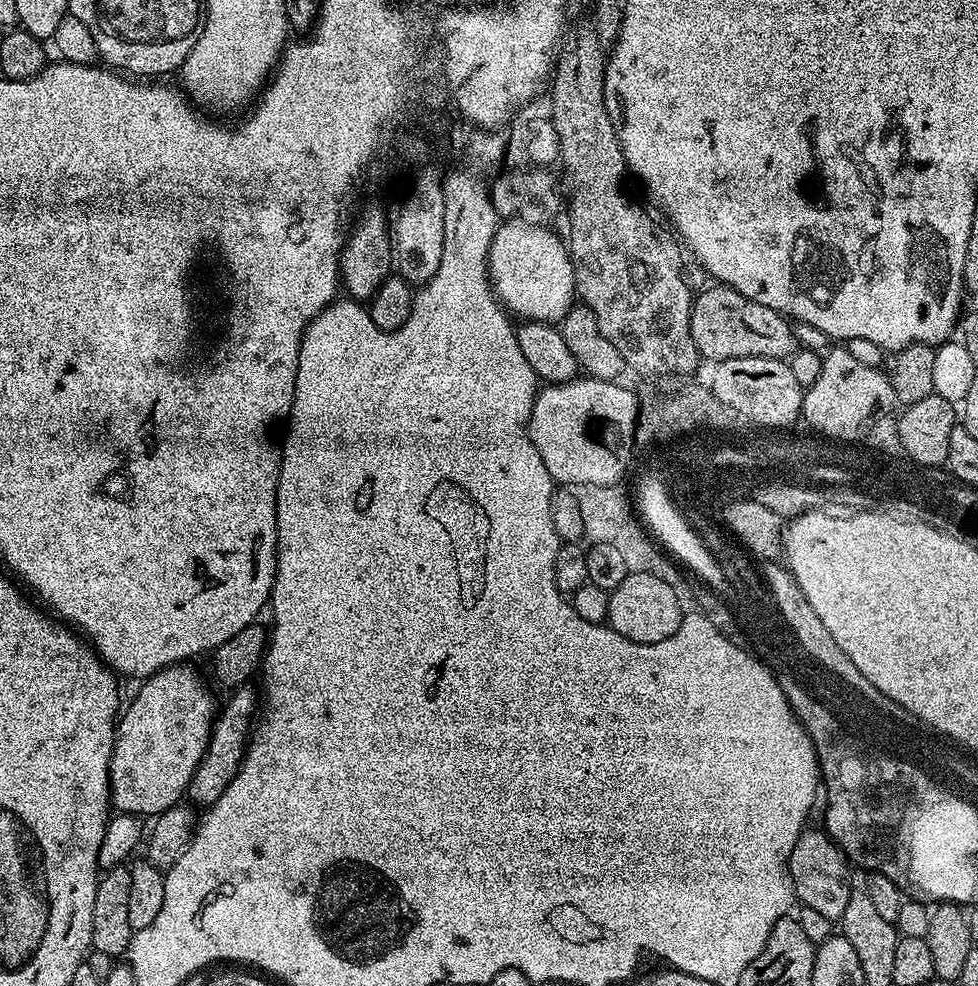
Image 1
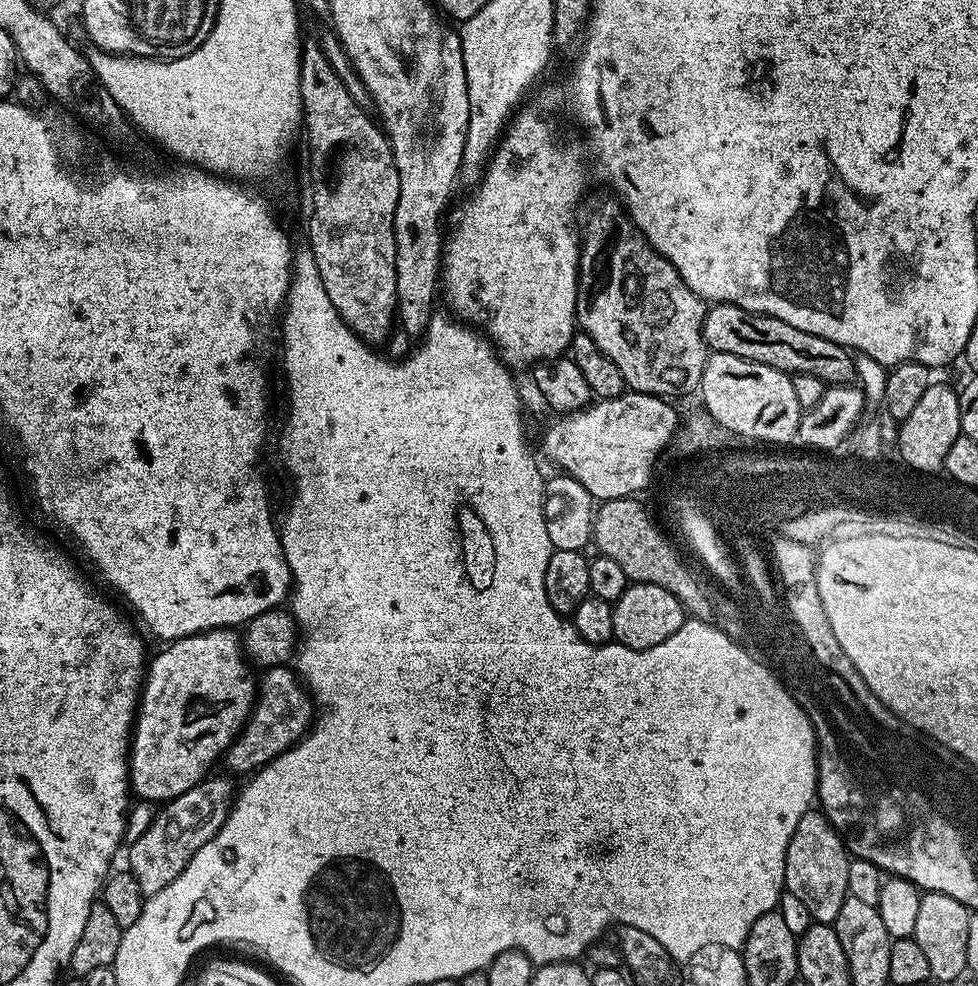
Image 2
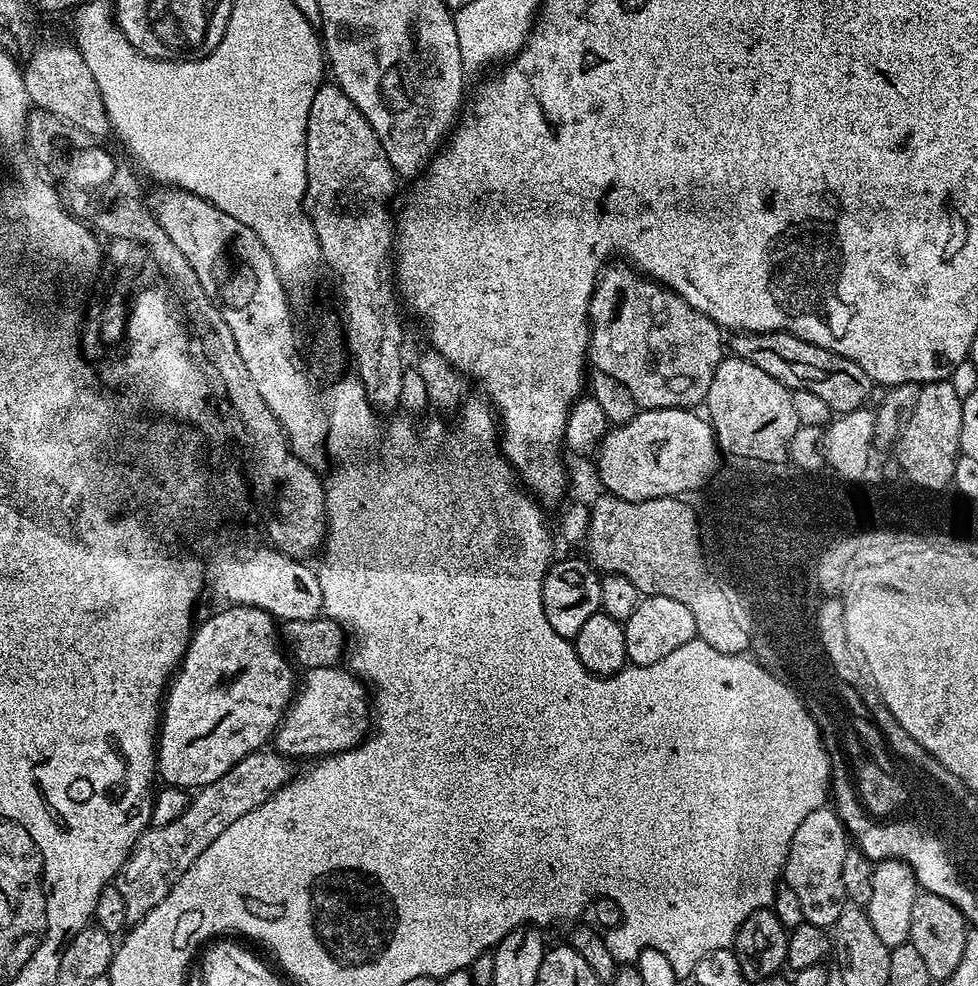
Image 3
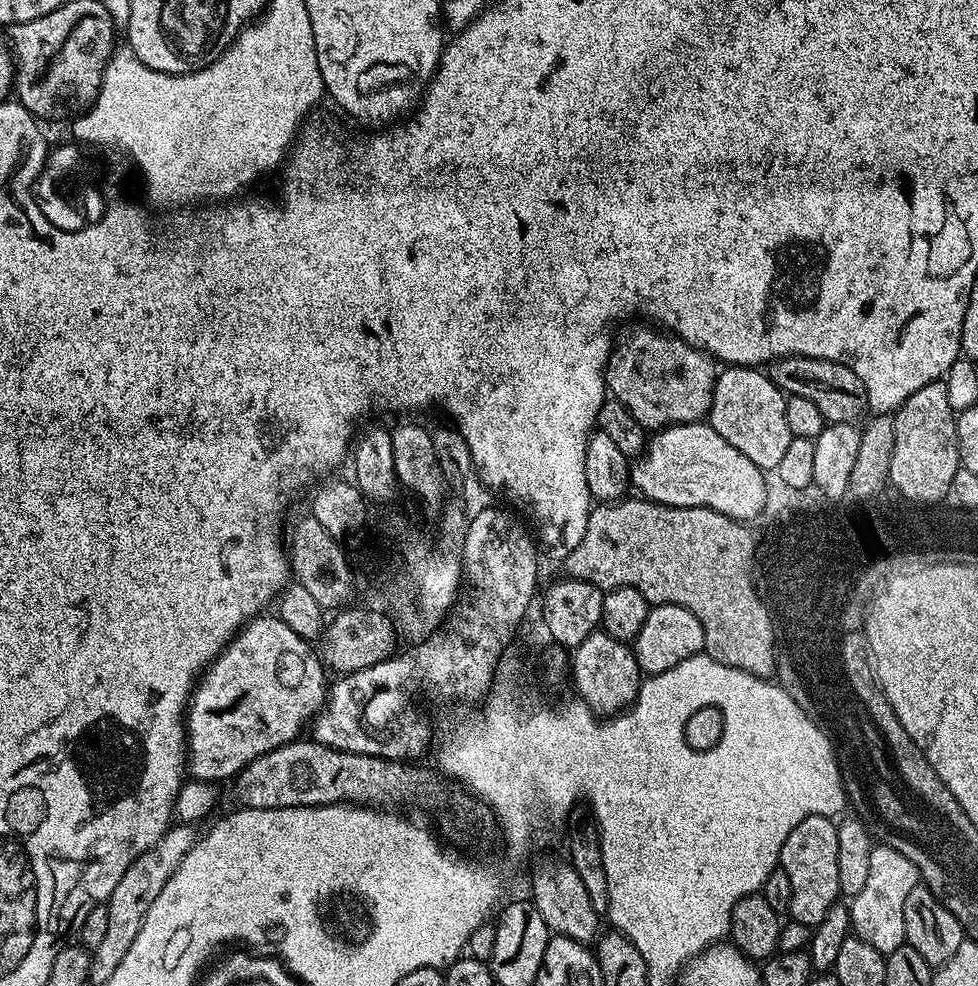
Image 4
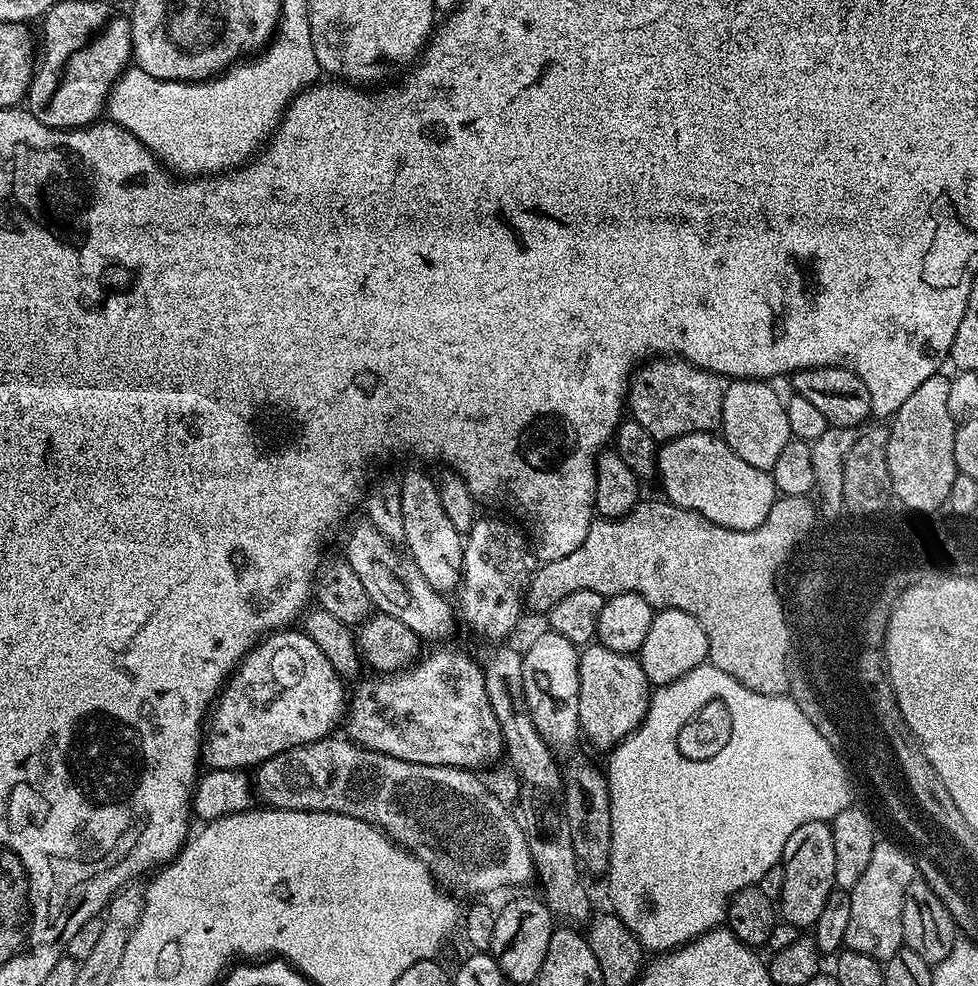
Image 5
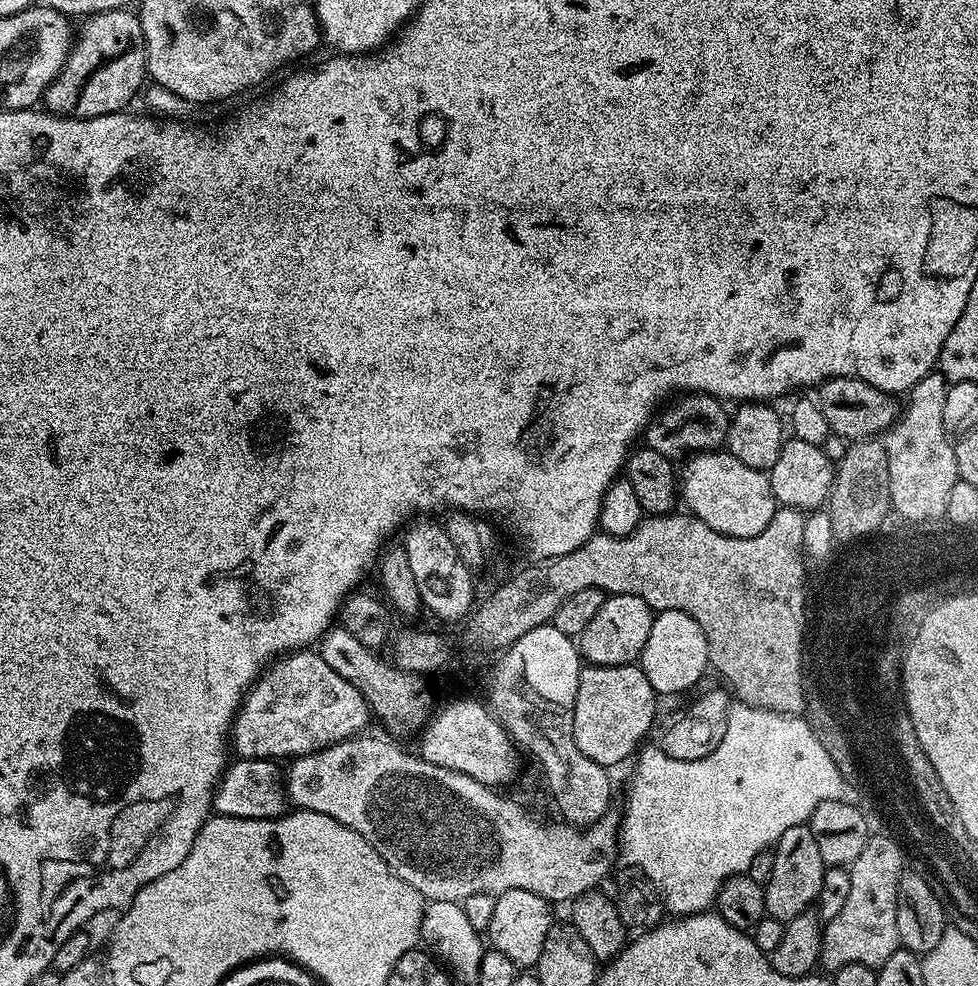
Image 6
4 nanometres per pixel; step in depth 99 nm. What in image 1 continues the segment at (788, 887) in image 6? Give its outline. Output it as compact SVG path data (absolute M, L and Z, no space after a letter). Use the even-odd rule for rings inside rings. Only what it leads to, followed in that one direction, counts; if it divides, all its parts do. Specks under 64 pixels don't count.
M805 830L800 833L798 842L788 859L792 875L792 889L796 892L796 900L803 907L818 910L824 917L838 922L846 910L848 893L848 868L850 861L844 856L844 851L829 838L827 832Z

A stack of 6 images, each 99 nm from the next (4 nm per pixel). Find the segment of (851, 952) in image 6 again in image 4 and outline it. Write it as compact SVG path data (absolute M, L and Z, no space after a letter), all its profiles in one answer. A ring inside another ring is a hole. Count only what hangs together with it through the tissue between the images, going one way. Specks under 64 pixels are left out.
M877 843L870 854L866 883L863 884L862 891L850 900L851 931L862 938L862 942L870 942L874 950L885 954L898 950L906 942L906 898L909 897L910 890L914 890L920 883L919 870L910 858L884 843Z

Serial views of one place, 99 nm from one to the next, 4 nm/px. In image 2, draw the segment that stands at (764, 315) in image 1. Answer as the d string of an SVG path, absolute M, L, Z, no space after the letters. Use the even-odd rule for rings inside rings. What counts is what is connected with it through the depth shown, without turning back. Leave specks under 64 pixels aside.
M712 304L704 314L704 341L712 352L734 354L762 366L774 366L789 374L814 374L825 386L852 384L857 379L853 353L841 344L794 330L773 316L759 316L733 304Z

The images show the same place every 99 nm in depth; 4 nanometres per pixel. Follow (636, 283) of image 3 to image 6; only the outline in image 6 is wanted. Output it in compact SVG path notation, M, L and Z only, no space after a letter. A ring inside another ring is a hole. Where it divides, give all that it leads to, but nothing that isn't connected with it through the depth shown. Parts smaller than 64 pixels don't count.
M689 392L665 403L655 413L654 418L648 422L646 429L647 447L658 450L658 454L669 458L684 455L687 457L689 454L697 452L723 449L728 439L730 423L729 409L724 408L727 408L725 401L717 400L716 397L708 396L704 392Z

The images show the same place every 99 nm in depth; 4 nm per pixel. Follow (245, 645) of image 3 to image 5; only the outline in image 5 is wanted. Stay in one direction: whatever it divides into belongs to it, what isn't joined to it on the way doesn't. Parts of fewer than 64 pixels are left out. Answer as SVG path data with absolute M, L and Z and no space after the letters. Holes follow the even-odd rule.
M281 630L273 632L267 638L260 641L255 649L248 653L243 660L240 661L234 675L225 683L215 705L214 711L210 716L210 727L206 732L206 743L202 748L202 756L205 761L209 760L212 768L238 768L241 770L255 769L262 762L266 762L274 754L285 752L291 748L297 748L303 744L312 744L316 740L323 740L331 737L332 732L336 728L336 723L343 721L346 716L346 696L344 700L344 684L345 681L334 670L334 666L330 666L330 662L326 662L326 654L322 654L322 650L318 650L318 646L314 646L314 642L308 637L307 632L303 630Z

